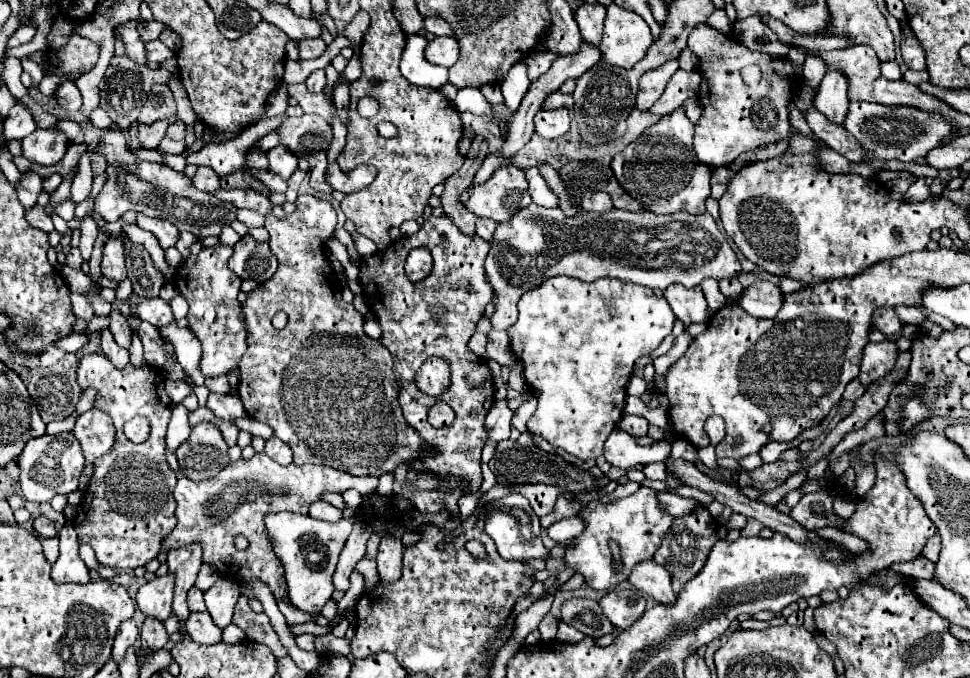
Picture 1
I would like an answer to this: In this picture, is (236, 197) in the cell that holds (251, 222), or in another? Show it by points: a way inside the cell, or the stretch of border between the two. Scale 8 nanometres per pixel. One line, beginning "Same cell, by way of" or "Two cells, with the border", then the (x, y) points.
Two cells, with the border (237, 209), (253, 210), (265, 217)

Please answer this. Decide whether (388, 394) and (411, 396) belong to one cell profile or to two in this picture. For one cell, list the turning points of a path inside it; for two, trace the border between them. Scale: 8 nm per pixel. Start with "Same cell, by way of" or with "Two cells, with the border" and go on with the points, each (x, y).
Two cells, with the border (379, 341), (382, 346), (389, 350), (392, 357), (393, 373), (399, 386), (398, 402), (402, 407), (406, 422), (413, 426), (417, 433), (433, 447)

